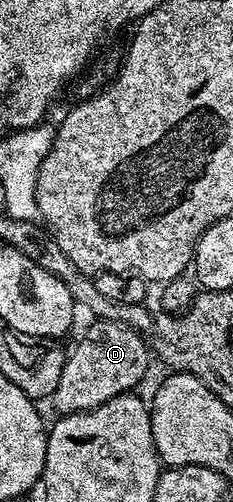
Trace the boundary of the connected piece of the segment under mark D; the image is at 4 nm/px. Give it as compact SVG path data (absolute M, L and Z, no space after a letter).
M94 319L92 323L93 325L86 330L85 337L74 346L73 352L71 348L71 351L66 355L63 374L59 374L59 386L55 386L53 391L51 403L53 403L53 408L57 414L61 416L95 410L111 398L132 393L136 389L133 387L144 378L145 371L149 368L151 349L140 334L132 332L124 324L98 319Z

